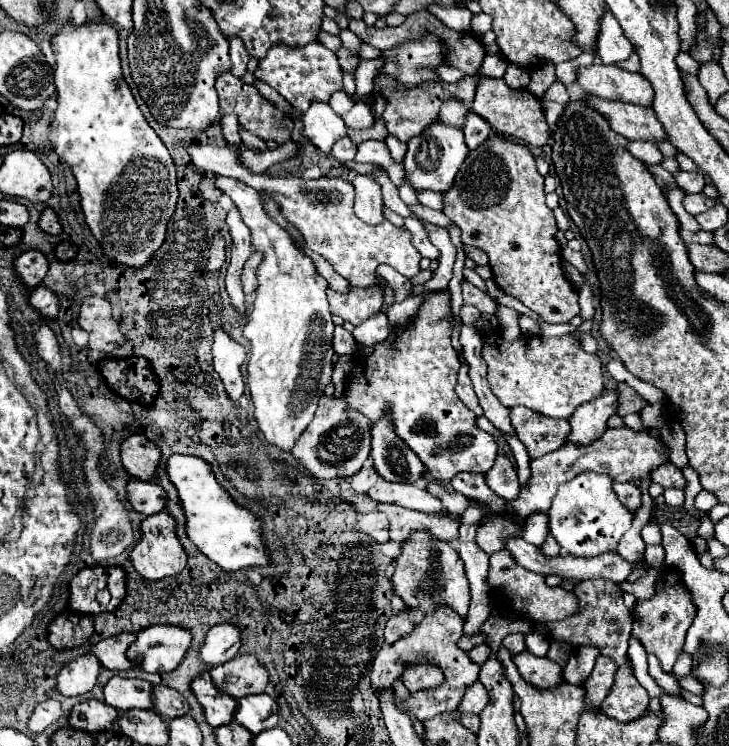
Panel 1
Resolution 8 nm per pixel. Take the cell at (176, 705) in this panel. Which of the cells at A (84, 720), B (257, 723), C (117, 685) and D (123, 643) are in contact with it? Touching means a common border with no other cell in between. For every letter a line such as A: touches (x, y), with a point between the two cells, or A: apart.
A: apart
B: apart
C: touches (153, 696)
D: apart

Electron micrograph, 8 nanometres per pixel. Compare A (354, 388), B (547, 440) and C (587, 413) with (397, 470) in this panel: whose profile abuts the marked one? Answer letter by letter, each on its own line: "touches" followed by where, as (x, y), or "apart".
A: touches (404, 440)
B: apart
C: apart

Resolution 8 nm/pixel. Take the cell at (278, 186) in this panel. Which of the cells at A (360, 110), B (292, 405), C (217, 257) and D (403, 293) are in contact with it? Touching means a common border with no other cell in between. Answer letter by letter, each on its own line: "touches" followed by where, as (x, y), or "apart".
A: apart
B: touches (241, 181)
C: apart
D: touches (393, 268)

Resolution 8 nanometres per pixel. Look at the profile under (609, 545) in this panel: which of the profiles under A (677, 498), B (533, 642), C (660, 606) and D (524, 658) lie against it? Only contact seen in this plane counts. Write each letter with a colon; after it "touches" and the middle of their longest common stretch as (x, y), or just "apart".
A: apart
B: apart
C: apart
D: apart

